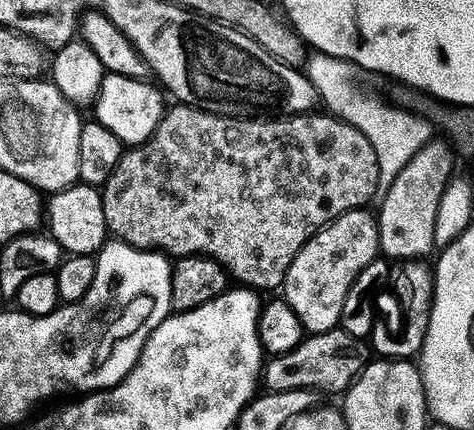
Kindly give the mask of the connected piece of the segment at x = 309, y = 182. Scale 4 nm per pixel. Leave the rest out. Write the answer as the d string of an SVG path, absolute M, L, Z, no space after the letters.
M175 106L175 109L168 111L164 115L161 126L157 126L157 134L147 144L140 144L132 147L130 150L124 151L121 162L117 166L117 170L113 170L113 174L102 185L103 201L105 202L105 222L110 226L109 232L112 237L120 244L128 244L134 248L139 248L143 252L162 252L171 258L182 258L191 256L207 257L215 260L227 272L227 275L236 285L244 288L252 289L260 294L266 294L274 290L282 289L285 278L289 274L289 266L293 266L293 262L297 258L297 254L301 254L301 250L306 246L318 232L327 228L334 220L341 218L350 212L357 212L368 207L367 203L380 195L381 192L381 166L377 166L377 150L373 150L373 142L369 142L369 138L365 138L365 134L361 134L361 130L357 130L353 126L346 124L344 120L339 120L336 116L330 114L308 114L305 116L281 116L278 118L240 118L238 116L218 116L212 112L201 110L198 106Z

